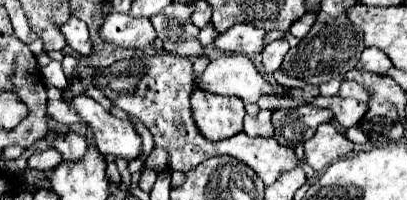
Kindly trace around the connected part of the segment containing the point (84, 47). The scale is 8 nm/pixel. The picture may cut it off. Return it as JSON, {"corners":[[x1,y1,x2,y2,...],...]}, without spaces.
{"corners":[[70,17,66,23,60,25,60,33,66,37,66,43,82,55,90,55,92,53,92,45,90,45,90,37,88,37,88,29,84,25,84,21]]}

